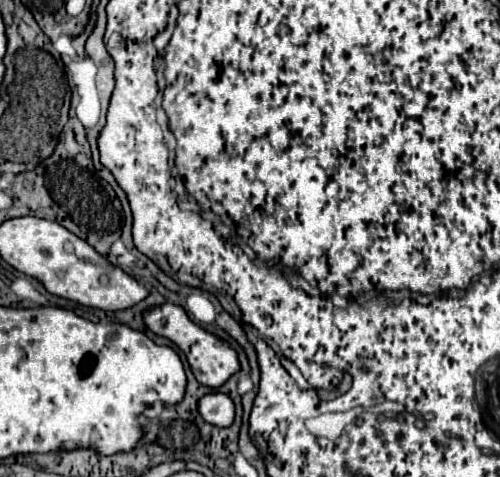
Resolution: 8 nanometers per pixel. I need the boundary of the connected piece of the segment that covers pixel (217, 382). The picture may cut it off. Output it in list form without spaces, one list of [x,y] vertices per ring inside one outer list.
[[[165,303],[165,305],[159,305],[151,311],[145,313],[145,323],[147,327],[155,333],[155,335],[161,335],[161,337],[167,337],[171,339],[187,357],[189,361],[189,367],[193,371],[193,375],[197,377],[197,381],[205,387],[211,387],[211,389],[219,389],[221,385],[227,383],[227,379],[231,375],[235,375],[239,369],[241,369],[241,363],[239,363],[239,357],[237,357],[237,351],[223,339],[215,337],[213,333],[205,331],[203,327],[199,327],[197,323],[193,323],[187,315],[187,311],[179,305],[173,305],[173,303]]]

